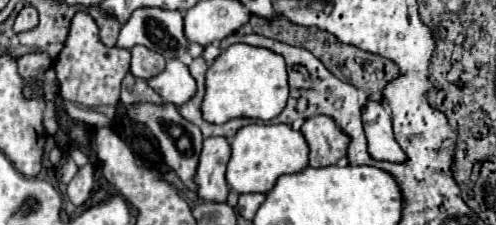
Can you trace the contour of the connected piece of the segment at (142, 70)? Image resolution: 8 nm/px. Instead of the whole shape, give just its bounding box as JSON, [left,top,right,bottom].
[130,46,166,80]

